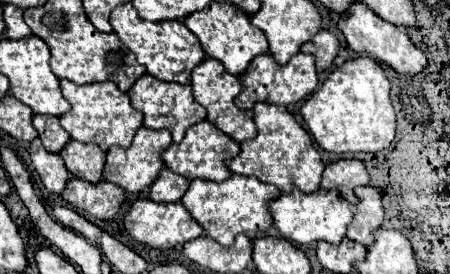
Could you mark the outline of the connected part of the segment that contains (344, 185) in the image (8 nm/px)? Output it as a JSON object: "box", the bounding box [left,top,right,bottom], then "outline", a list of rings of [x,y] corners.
{"box":[321,160,369,204],"outline":[[[337,160],[325,168],[321,180],[323,190],[337,190],[349,204],[357,204],[355,186],[369,186],[369,174],[361,160]]]}

